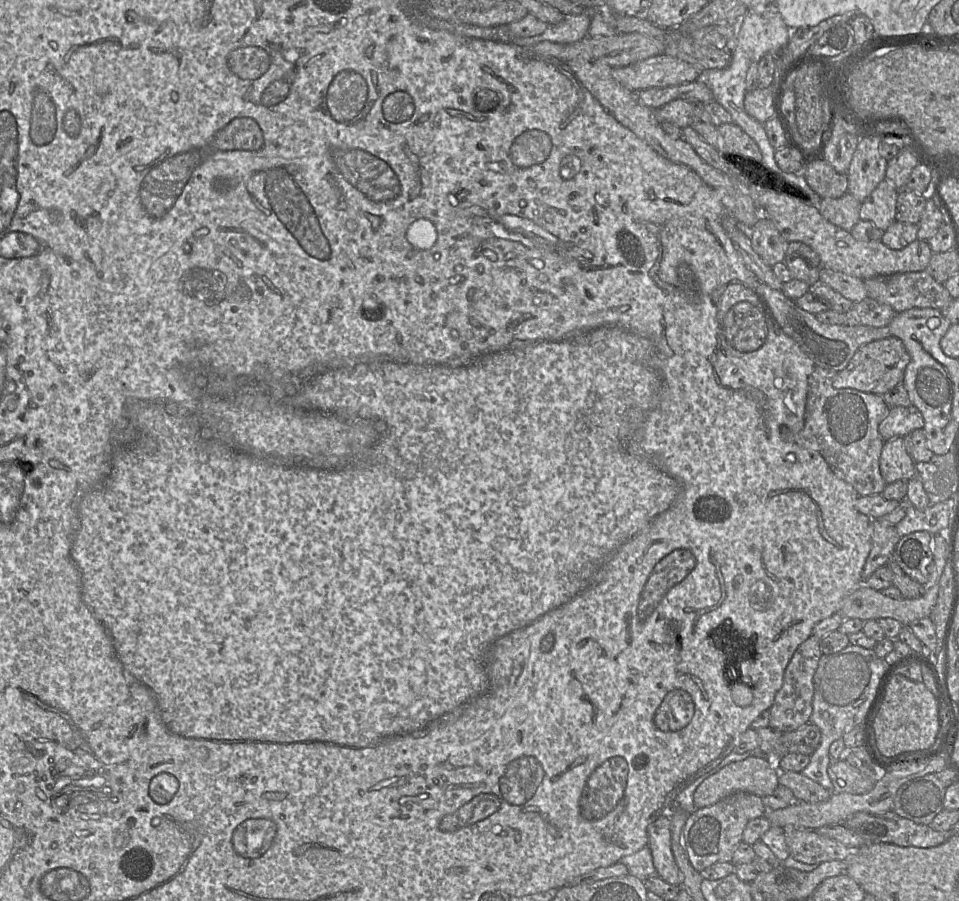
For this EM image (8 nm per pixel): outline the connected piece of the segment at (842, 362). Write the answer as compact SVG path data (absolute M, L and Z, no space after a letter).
M759 282L758 295L762 298L783 332L791 337L818 367L840 372L848 365L861 346L891 336L888 325L872 327L862 324L848 326L845 324L822 323L814 314L801 309L794 300L786 297L781 290L773 289L762 282Z

